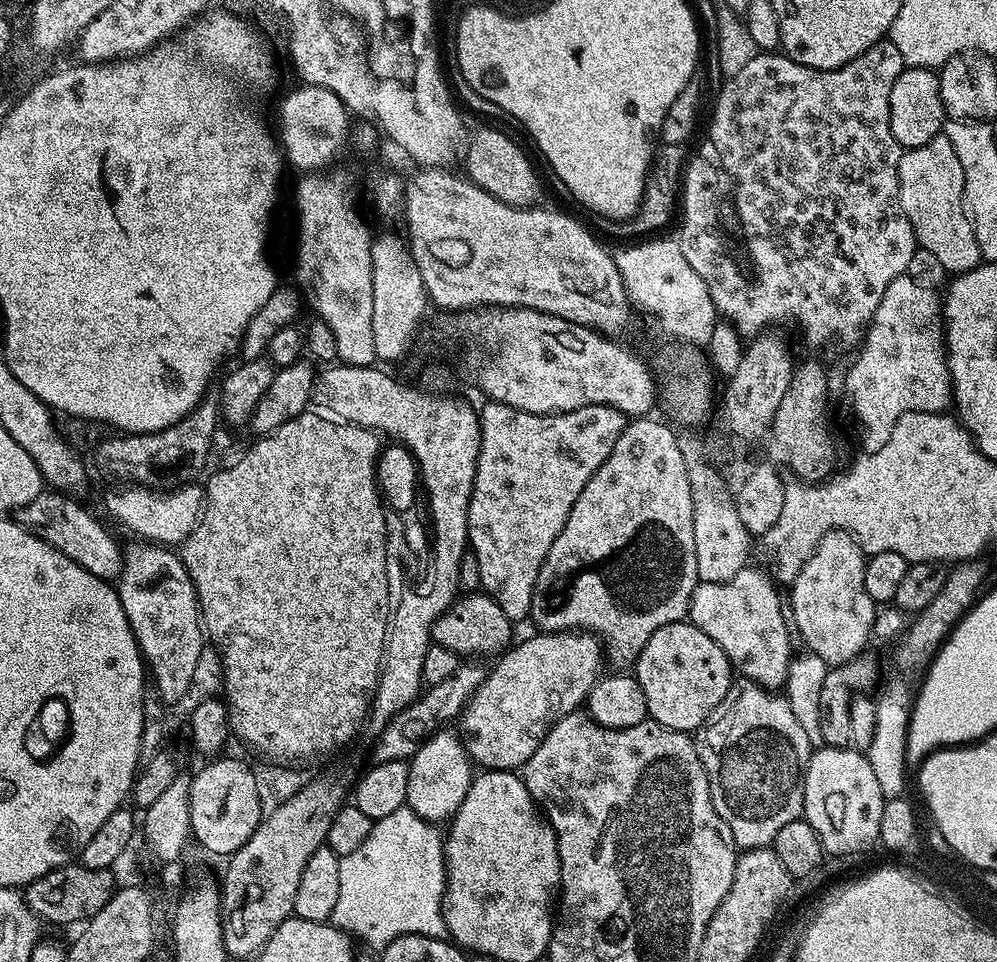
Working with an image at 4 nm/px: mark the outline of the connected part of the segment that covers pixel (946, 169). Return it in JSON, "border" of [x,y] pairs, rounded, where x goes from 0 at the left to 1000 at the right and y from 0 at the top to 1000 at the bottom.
{"border":[[[945,137],[929,152],[910,155],[902,166],[902,200],[906,220],[918,239],[920,253],[935,264],[936,268],[953,285],[971,283],[984,273],[983,257],[976,239],[974,223],[969,221],[968,177],[956,149]]]}

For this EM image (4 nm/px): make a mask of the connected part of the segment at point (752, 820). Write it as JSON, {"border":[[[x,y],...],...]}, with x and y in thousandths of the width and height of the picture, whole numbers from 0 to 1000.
{"border":[[[735,706],[732,717],[728,717],[728,726],[720,730],[706,754],[698,758],[696,768],[700,788],[712,813],[716,842],[720,842],[724,854],[732,859],[732,867],[736,867],[739,883],[774,879],[784,859],[805,849],[806,806],[816,774],[808,767],[808,759],[804,759],[800,746],[796,746],[796,738],[792,738],[789,722],[771,717],[755,707]]]}

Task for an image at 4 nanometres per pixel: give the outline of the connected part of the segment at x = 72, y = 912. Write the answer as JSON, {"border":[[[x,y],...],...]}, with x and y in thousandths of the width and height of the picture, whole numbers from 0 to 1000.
{"border":[[[73,896],[55,902],[50,909],[38,913],[33,919],[23,924],[22,930],[28,944],[41,957],[52,960],[76,960],[87,958],[102,946],[102,942],[110,937],[112,928],[118,923],[118,917],[107,902],[90,904],[84,898]]]}

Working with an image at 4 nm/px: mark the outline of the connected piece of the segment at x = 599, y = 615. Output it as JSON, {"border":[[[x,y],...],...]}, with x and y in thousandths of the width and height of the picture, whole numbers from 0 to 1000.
{"border":[[[634,435],[627,440],[620,459],[616,459],[616,468],[612,468],[612,476],[600,484],[600,489],[588,501],[584,514],[580,514],[580,522],[576,522],[576,530],[572,530],[572,538],[568,538],[568,547],[556,559],[556,568],[552,568],[552,576],[544,584],[544,593],[540,597],[540,605],[536,609],[534,623],[533,648],[538,648],[543,658],[568,657],[585,655],[602,662],[605,677],[611,687],[618,690],[637,691],[644,680],[644,672],[652,667],[652,659],[656,655],[664,655],[669,649],[681,649],[689,641],[690,631],[700,606],[700,584],[696,584],[696,522],[693,521],[692,500],[688,495],[687,477],[681,468],[679,450],[674,450],[662,437],[655,435]]]}

